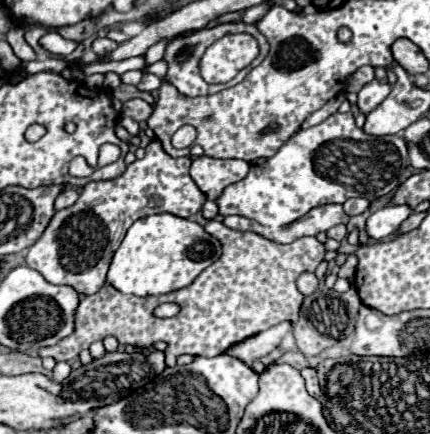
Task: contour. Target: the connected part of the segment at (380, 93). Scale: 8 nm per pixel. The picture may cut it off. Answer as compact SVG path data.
M373 79L371 83L367 83L361 91L359 91L359 99L357 99L357 107L361 113L371 113L373 109L377 109L381 105L381 101L389 95L391 85L389 83L379 83L377 79Z

